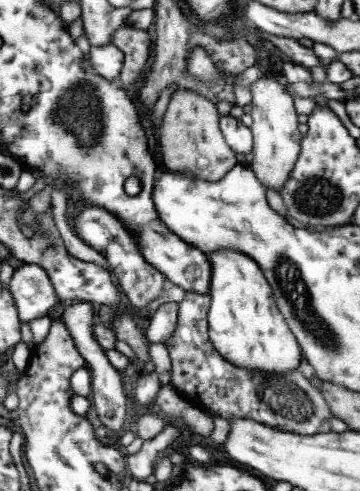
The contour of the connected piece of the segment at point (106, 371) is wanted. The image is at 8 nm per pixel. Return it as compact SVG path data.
M65 303L65 311L61 315L63 323L67 325L69 333L75 337L75 343L79 347L79 351L83 353L83 357L89 361L87 369L91 373L91 393L93 393L93 405L95 405L95 413L99 415L101 423L111 429L111 431L123 431L125 423L127 423L127 395L123 391L123 381L121 381L121 373L111 365L111 361L105 355L103 345L97 343L95 337L95 313L93 307L89 303Z

